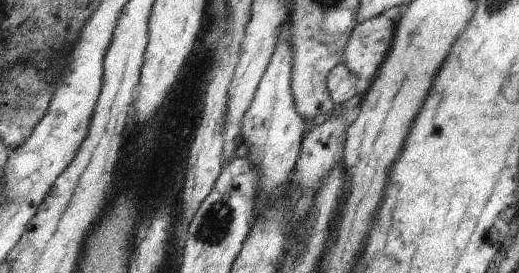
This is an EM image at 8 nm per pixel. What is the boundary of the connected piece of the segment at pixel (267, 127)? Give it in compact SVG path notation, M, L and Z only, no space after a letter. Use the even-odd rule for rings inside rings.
M279 41L270 60L268 69L258 86L254 101L242 121L239 140L249 146L248 157L259 169L260 189L272 193L274 189L288 181L288 175L294 171L298 155L303 147L303 139L309 128L303 116L299 114L291 86L292 68L295 65L295 53L288 43Z

